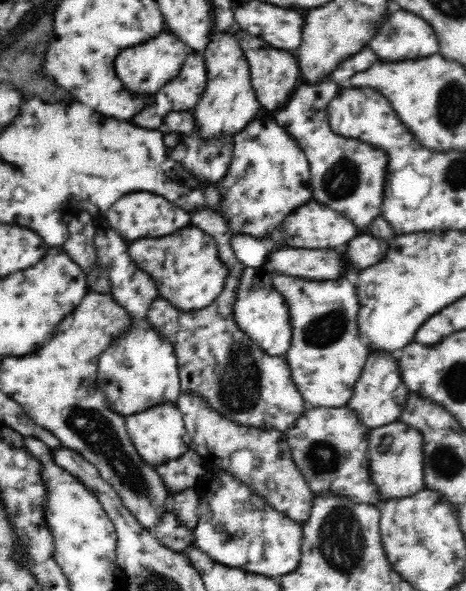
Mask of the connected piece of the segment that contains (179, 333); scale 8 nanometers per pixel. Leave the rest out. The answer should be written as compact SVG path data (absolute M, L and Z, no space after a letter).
M212 210L196 211L191 219L194 226L214 237L220 258L230 267L230 275L220 295L208 307L184 311L160 297L148 308L146 316L152 326L168 336L176 348L181 392L192 390L204 396L214 410L220 410L222 416L240 424L276 428L282 432L292 430L310 406L292 380L292 372L285 358L268 355L236 323L236 297L246 266L233 250L231 227L222 214Z

